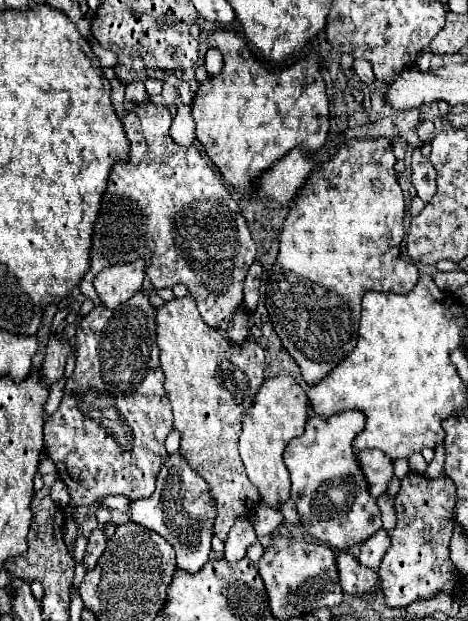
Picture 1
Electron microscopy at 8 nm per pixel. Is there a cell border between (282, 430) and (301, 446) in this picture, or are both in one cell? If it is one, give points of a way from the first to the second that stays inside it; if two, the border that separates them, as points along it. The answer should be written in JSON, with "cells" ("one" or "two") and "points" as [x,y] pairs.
{"cells":"two","points":[[291,498],[291,477],[284,463],[283,454],[288,443],[304,434],[307,412],[310,405]]}

